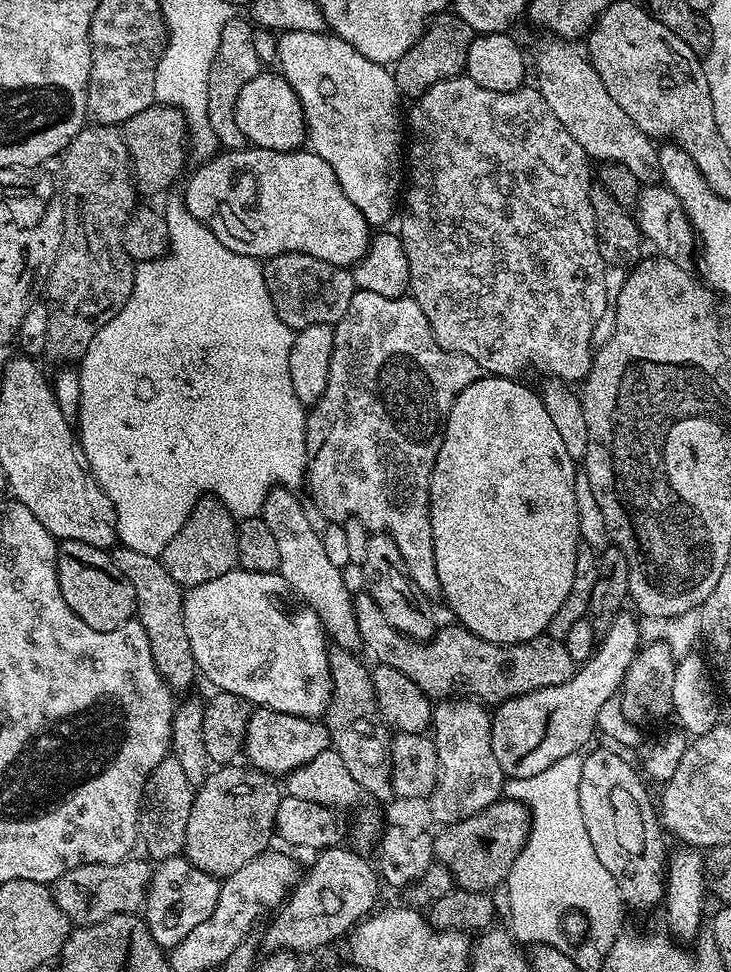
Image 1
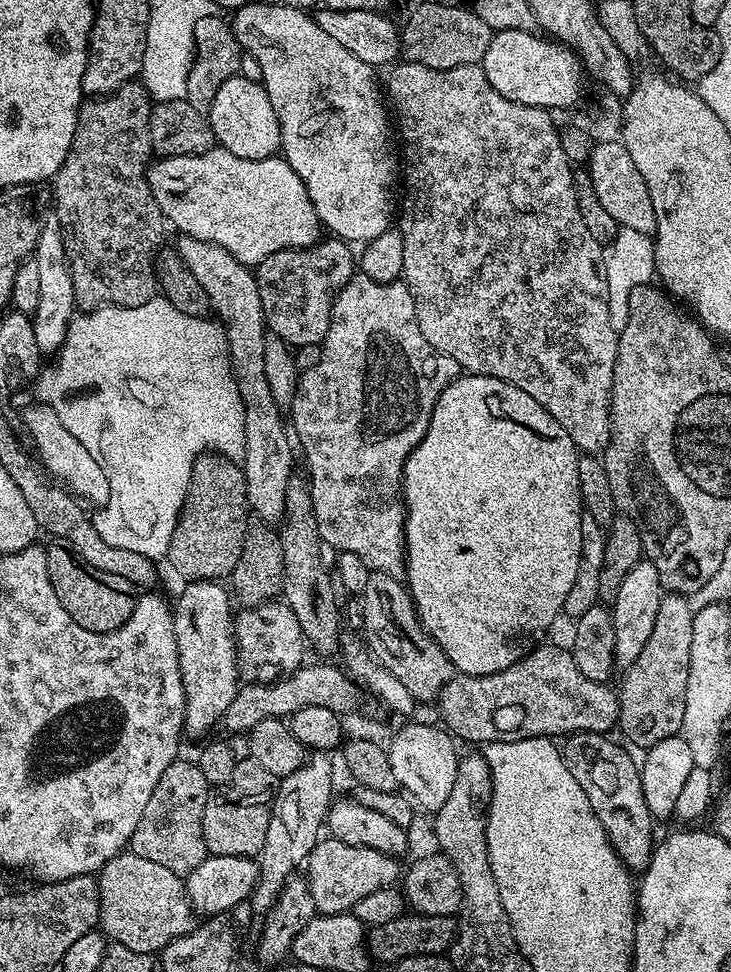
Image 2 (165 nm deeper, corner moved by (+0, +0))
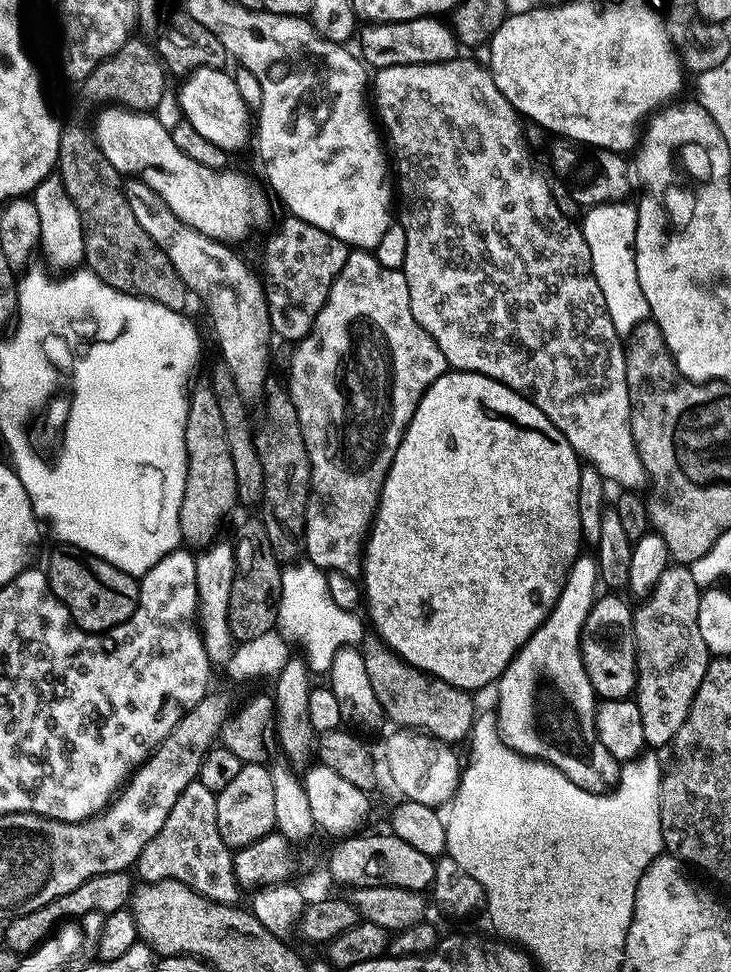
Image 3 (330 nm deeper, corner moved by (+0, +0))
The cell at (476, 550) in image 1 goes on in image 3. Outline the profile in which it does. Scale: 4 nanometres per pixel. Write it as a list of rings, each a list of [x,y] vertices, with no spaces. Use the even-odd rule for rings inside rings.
[[[455,370],[442,373],[424,391],[422,398],[418,402],[418,406],[414,410],[414,414],[410,418],[402,442],[394,454],[394,462],[386,474],[386,482],[380,491],[380,504],[376,508],[376,519],[372,521],[372,531],[369,532],[364,546],[362,557],[362,596],[366,601],[366,608],[368,604],[368,616],[372,619],[373,626],[376,627],[373,628],[375,635],[379,636],[393,652],[398,653],[406,663],[415,668],[422,669],[423,672],[429,672],[431,676],[442,678],[447,684],[454,685],[455,688],[477,690],[476,688],[484,688],[487,684],[495,685],[499,681],[500,675],[508,669],[509,662],[520,653],[520,648],[534,634],[534,630],[538,630],[538,626],[542,626],[542,622],[554,610],[554,606],[564,589],[564,582],[568,579],[568,572],[571,570],[572,564],[575,562],[577,556],[581,555],[582,537],[580,531],[582,530],[582,522],[578,518],[578,486],[580,485],[581,467],[582,461],[580,457],[576,455],[576,451],[572,449],[570,442],[566,442],[562,430],[558,430],[558,426],[554,426],[554,422],[550,422],[550,418],[546,418],[546,414],[542,414],[542,410],[538,410],[538,406],[530,403],[525,396],[518,394],[510,386],[506,386],[486,374],[458,372]]]

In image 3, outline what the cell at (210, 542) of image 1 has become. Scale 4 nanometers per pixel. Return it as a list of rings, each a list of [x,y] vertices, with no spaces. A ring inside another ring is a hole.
[[[208,386],[193,387],[188,400],[186,414],[186,454],[188,455],[188,469],[186,470],[186,490],[182,498],[180,511],[180,539],[185,545],[196,550],[204,550],[217,539],[220,527],[228,516],[232,507],[237,507],[236,479],[234,478],[234,458],[230,458],[230,442],[226,442],[226,428],[222,422],[218,401]]]

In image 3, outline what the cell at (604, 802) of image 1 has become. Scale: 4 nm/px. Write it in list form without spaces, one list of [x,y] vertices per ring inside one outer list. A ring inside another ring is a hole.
[[[587,554],[577,556],[575,562],[572,564],[571,570],[568,572],[568,579],[564,582],[564,589],[558,598],[558,602],[554,606],[554,610],[545,618],[542,622],[542,626],[538,626],[538,630],[534,630],[534,634],[520,648],[520,653],[509,662],[508,669],[500,675],[498,687],[495,689],[497,692],[494,715],[496,718],[496,726],[500,729],[501,738],[503,738],[514,751],[520,752],[524,756],[530,756],[534,760],[545,760],[547,764],[553,764],[562,774],[566,774],[566,778],[570,778],[570,782],[574,782],[582,790],[604,794],[615,788],[616,781],[620,778],[620,768],[622,764],[621,761],[613,758],[610,754],[610,750],[606,750],[606,746],[602,746],[602,742],[596,733],[596,705],[598,703],[598,697],[596,691],[592,689],[592,683],[586,674],[584,663],[582,662],[582,654],[580,653],[582,626],[586,622],[586,618],[592,609],[592,604],[598,595],[596,586],[598,587],[597,561],[593,559],[591,555],[590,557],[588,557]]]

